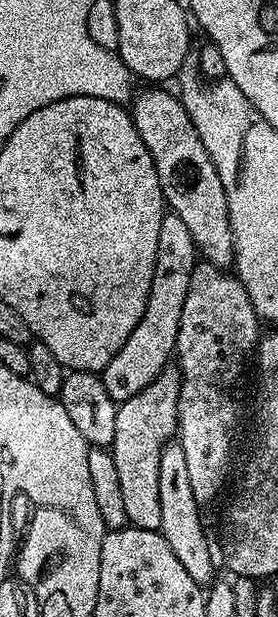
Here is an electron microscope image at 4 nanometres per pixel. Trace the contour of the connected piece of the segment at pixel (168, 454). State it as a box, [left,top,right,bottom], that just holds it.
[158,443,213,587]

